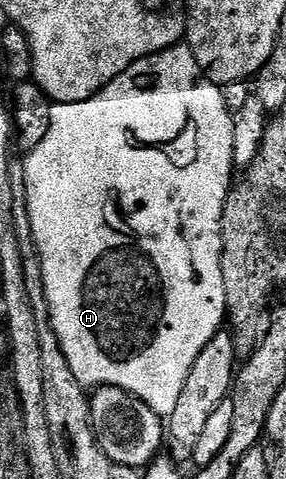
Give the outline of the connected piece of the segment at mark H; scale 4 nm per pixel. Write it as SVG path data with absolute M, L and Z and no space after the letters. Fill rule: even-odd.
M185 42L172 44L167 50L153 52L135 62L104 90L83 102L54 103L50 107L47 135L23 160L25 197L35 256L41 259L41 280L45 283L43 300L49 306L49 320L67 362L71 362L71 370L75 370L75 378L79 378L86 389L122 388L147 402L157 416L167 418L175 410L175 402L179 402L183 382L187 382L187 374L191 374L195 358L199 358L203 346L211 342L214 334L222 331L227 313L221 265L221 220L225 216L225 203L235 178L233 118L234 113L230 112L227 102L223 102L221 88L206 78L199 62L195 62L195 54Z

